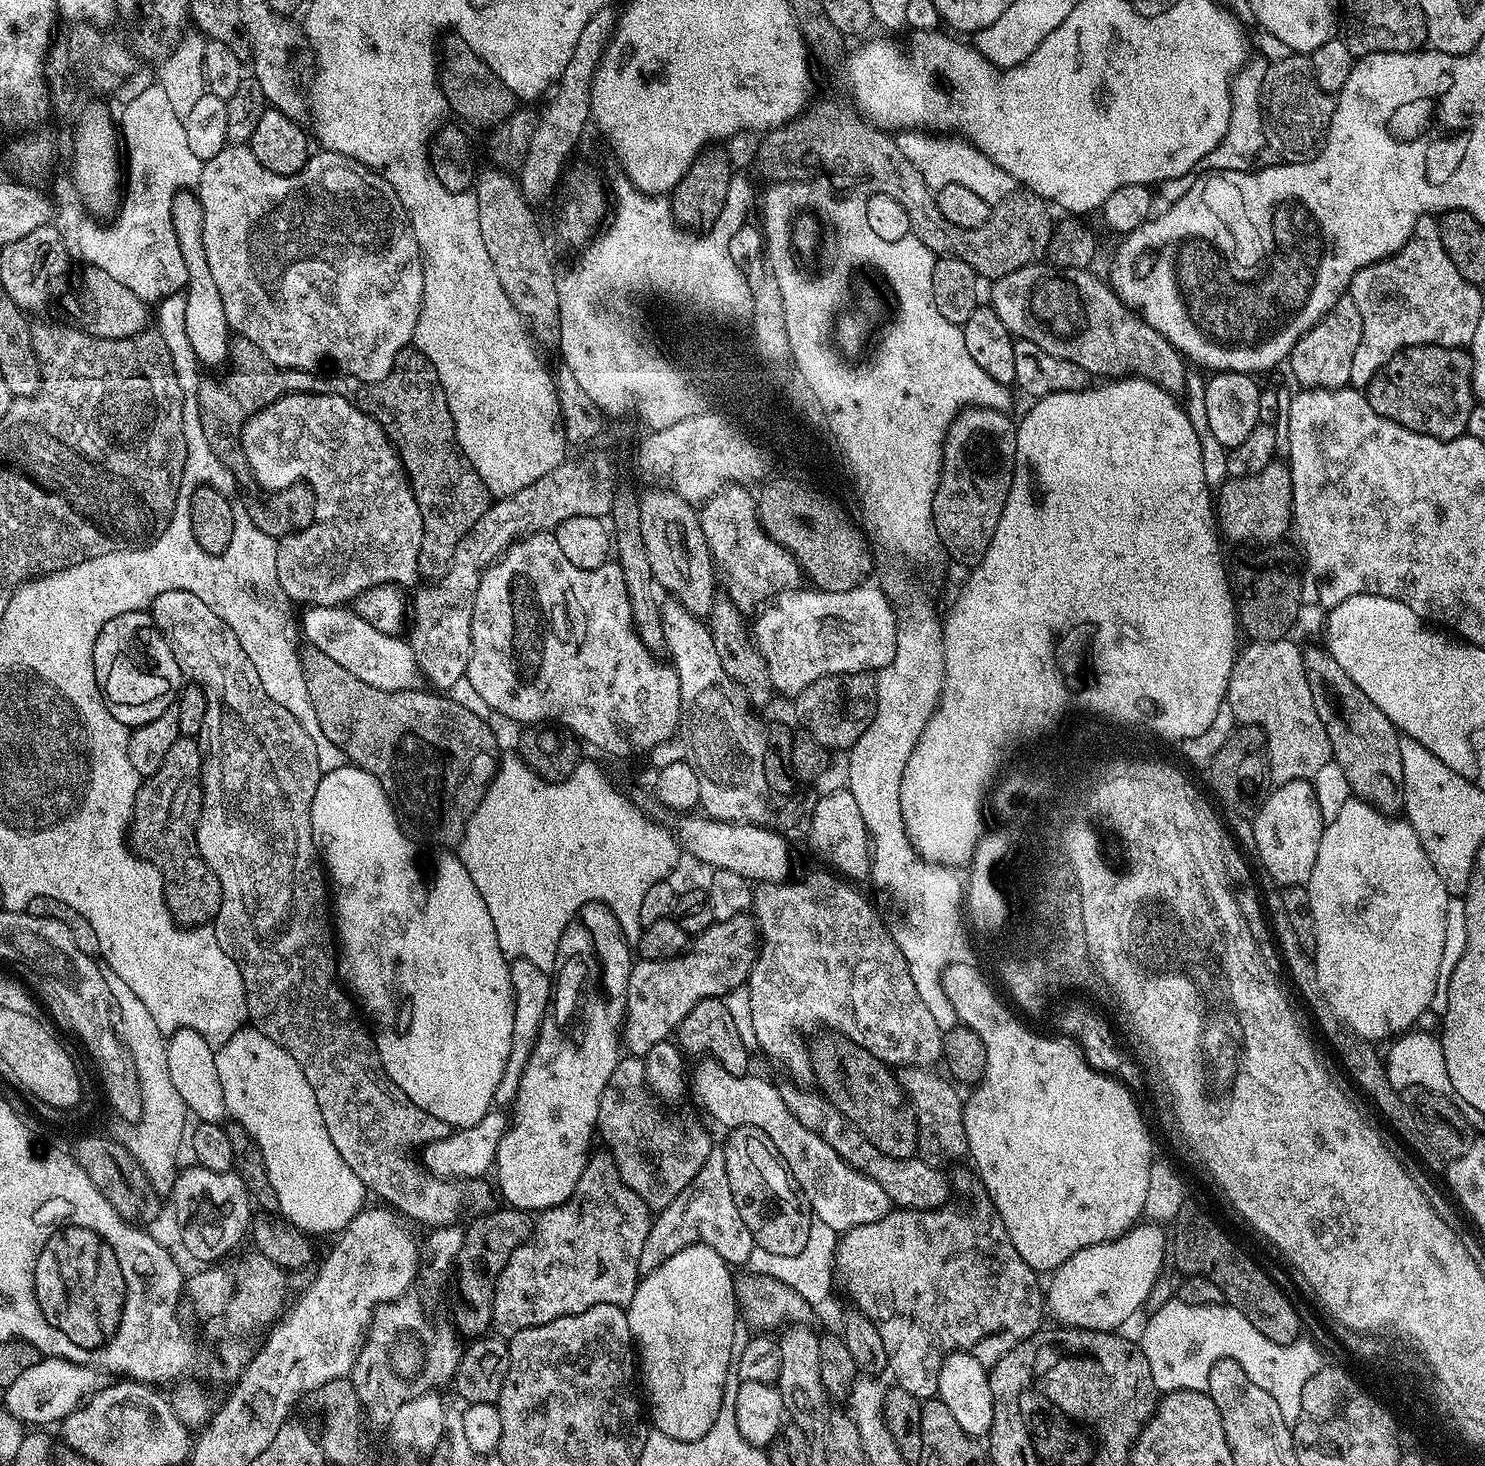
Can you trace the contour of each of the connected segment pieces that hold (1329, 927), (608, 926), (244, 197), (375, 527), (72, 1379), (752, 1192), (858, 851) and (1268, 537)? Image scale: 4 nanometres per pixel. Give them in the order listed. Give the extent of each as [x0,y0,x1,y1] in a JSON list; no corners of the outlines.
[[1306,798,1449,1042],[494,902,634,1214],[198,144,426,384],[242,392,424,607],[3,1356,102,1426],[722,1126,813,1255],[808,786,871,880],[1214,462,1293,546]]

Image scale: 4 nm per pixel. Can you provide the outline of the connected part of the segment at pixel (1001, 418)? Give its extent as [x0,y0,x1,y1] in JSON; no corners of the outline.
[932,408,1017,566]

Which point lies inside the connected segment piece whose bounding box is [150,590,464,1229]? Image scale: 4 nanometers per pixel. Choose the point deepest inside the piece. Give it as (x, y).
(260, 772)

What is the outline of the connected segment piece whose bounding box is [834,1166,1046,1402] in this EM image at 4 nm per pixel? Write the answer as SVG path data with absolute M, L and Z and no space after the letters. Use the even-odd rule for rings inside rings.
M971 1167L960 1168L956 1173L951 1173L950 1184L954 1191L949 1195L945 1204L937 1208L930 1208L925 1212L919 1212L916 1208L896 1208L889 1210L878 1222L863 1224L849 1228L839 1237L834 1261L834 1272L844 1283L848 1296L853 1300L855 1311L861 1312L874 1326L878 1326L878 1334L882 1334L882 1343L886 1345L888 1355L888 1372L893 1376L895 1387L906 1390L921 1402L933 1399L938 1393L938 1374L945 1356L957 1350L980 1350L983 1344L992 1340L993 1357L999 1358L1008 1353L1011 1348L1022 1343L1023 1340L1031 1340L1036 1333L1041 1331L1040 1319L1046 1316L1046 1296L1042 1291L1041 1277L1026 1262L1022 1262L1022 1254L1014 1250L1014 1242L1010 1242L1010 1234L1006 1234L1006 1222L1002 1222L1002 1214L998 1214L998 1206L994 1206L992 1195L986 1190L986 1186L980 1181Z

